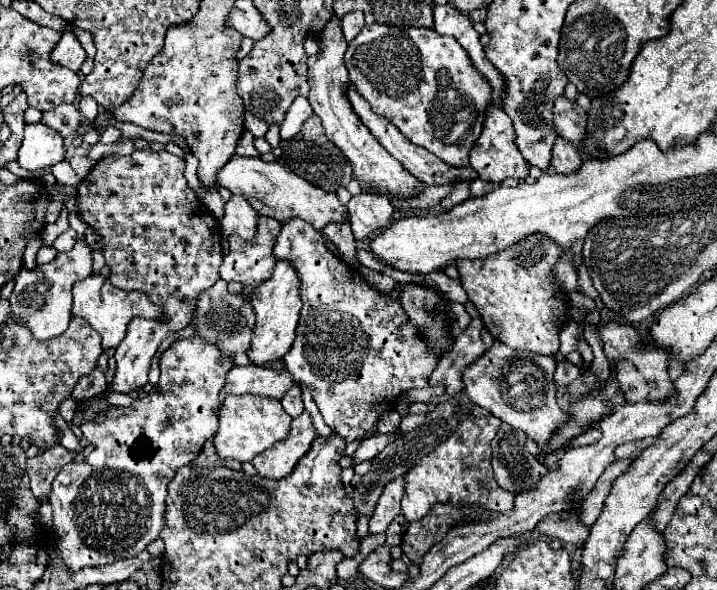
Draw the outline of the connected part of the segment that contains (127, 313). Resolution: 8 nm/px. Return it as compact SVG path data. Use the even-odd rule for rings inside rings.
M91 275L91 277L87 277L83 281L77 281L73 285L73 315L79 315L79 317L87 319L87 323L97 333L101 333L105 351L115 349L123 341L123 337L127 333L127 325L135 317L165 321L163 309L159 305L151 303L145 293L137 290L121 291L121 289L111 284L109 278L101 277L101 275Z

